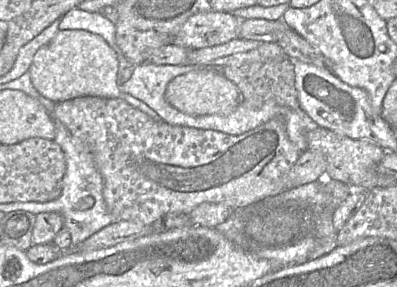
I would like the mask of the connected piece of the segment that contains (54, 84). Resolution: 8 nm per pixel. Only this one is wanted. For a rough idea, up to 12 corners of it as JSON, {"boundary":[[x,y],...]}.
{"boundary":[[63,30],[34,55],[34,88],[55,103],[121,98],[115,51]]}

